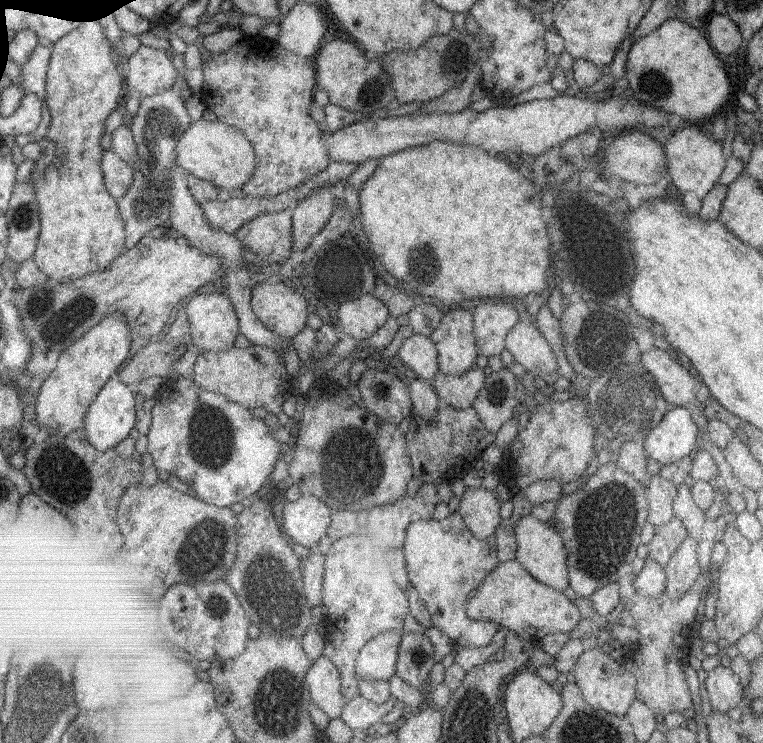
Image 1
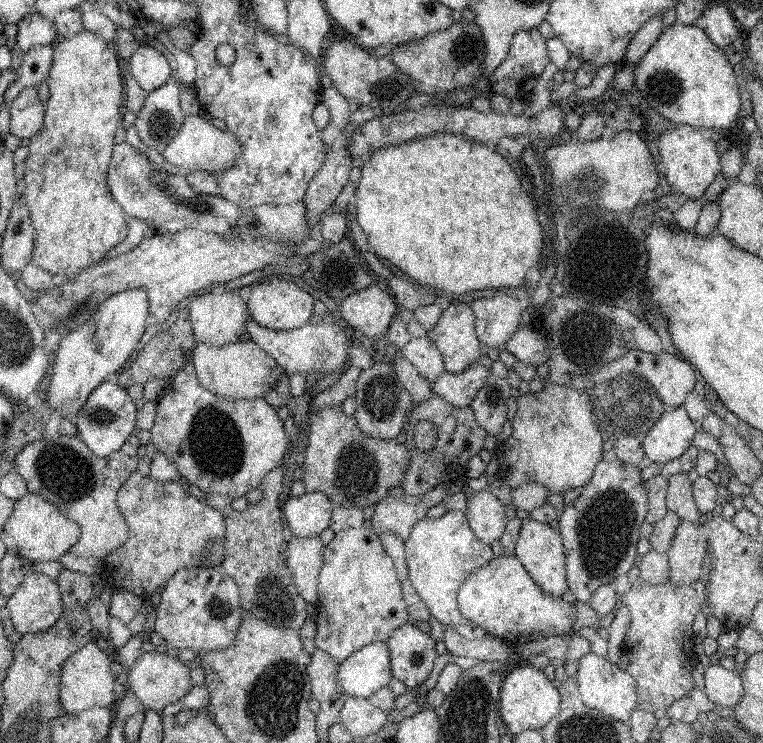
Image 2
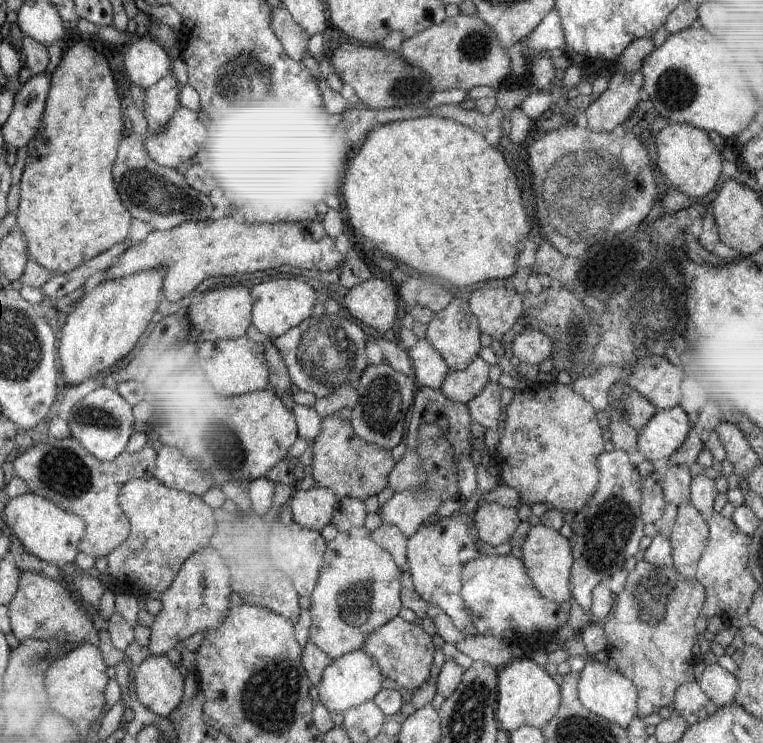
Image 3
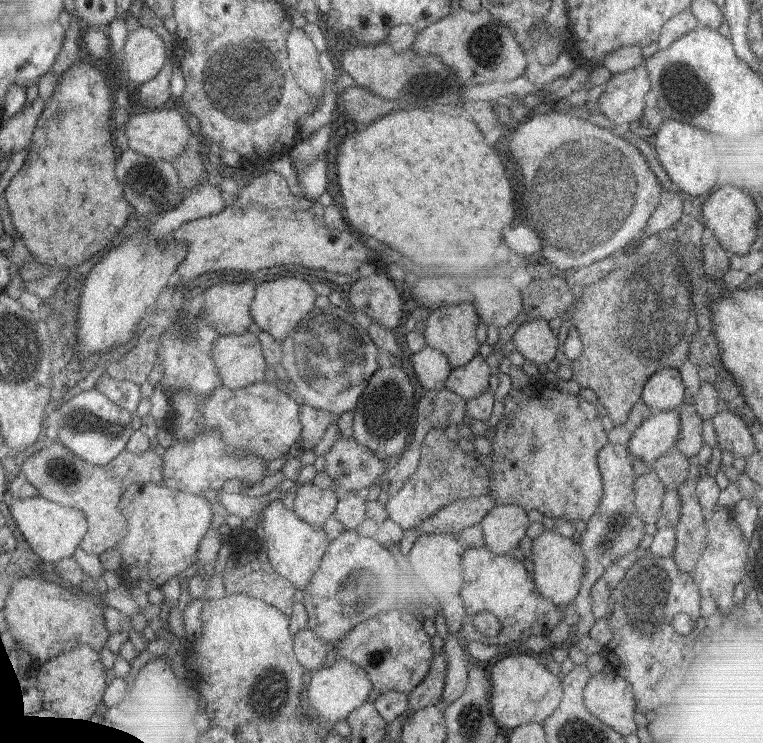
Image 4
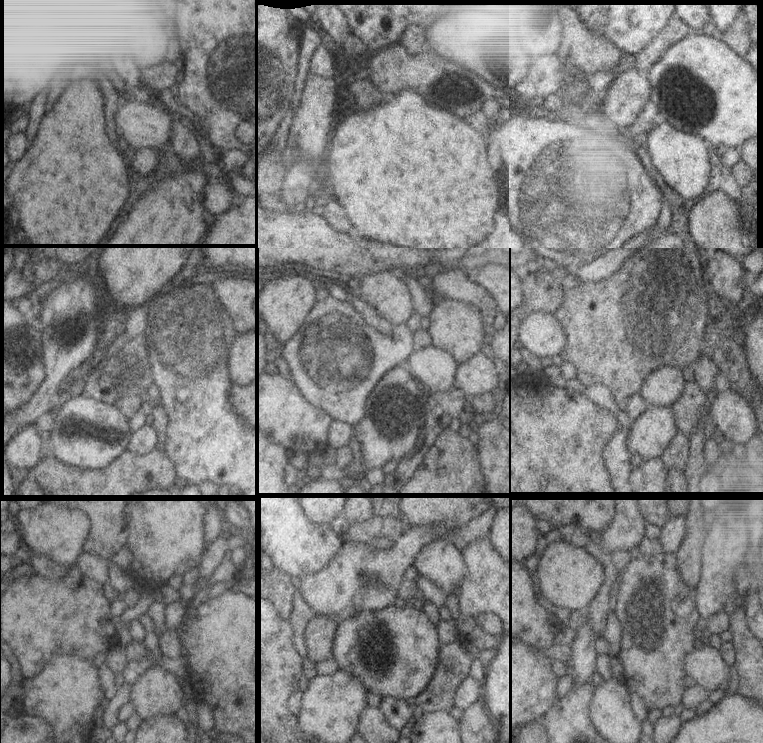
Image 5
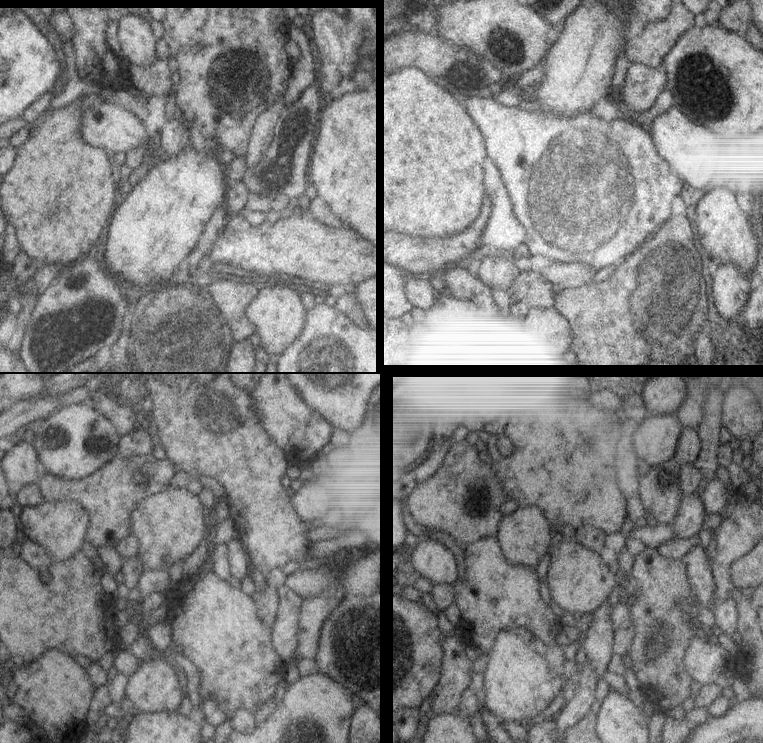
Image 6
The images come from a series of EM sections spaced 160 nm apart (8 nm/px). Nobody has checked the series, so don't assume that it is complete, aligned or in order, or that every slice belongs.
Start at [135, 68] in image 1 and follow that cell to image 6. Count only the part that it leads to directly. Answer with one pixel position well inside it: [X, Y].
[138, 44]

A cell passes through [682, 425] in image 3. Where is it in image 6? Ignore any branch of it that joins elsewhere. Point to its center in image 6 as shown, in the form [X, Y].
[657, 441]

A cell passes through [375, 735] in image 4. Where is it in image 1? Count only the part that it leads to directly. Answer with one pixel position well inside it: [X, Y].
[360, 714]

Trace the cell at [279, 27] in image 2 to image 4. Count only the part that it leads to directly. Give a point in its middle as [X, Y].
[302, 53]

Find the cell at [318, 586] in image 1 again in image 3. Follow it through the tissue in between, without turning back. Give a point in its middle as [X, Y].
[298, 552]

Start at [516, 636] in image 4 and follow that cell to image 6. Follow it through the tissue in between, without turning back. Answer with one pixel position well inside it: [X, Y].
[496, 596]

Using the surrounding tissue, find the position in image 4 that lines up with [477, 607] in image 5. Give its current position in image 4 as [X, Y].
[470, 605]

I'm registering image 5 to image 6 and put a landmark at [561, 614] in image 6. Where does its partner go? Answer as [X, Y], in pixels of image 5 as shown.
[553, 613]

